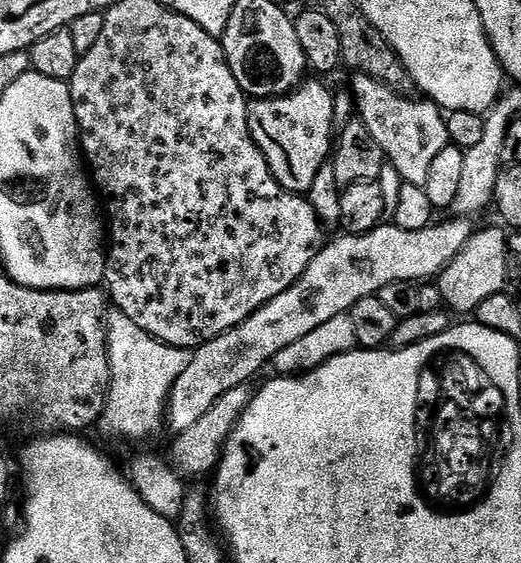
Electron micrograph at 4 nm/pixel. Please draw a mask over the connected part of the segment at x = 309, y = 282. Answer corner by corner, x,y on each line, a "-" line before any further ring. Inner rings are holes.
450,217
450,222
438,221
427,228
418,230
404,230
395,224
382,224
366,234
345,234
337,238
334,242
326,241
322,245
321,251
307,264
307,272
287,288
287,292
279,292
275,300
263,304
243,324
239,324
234,330
228,330
225,334
219,335
215,340
205,342
196,350
192,351
187,368
175,380
173,391
169,394
167,403
167,426
173,432
180,432
191,428
199,419
223,396
223,392
231,392
231,388
244,386
253,378
269,361
276,359
283,352
283,348
295,344
295,340
300,340
302,336
307,336
315,328
321,327
324,322
331,320
340,314
348,314
349,309
359,300
363,300
372,294
377,295
387,284
396,282
424,283
426,280
436,279
441,273
441,269
469,243
469,237
475,233
474,223
468,218

